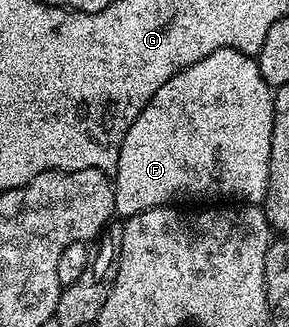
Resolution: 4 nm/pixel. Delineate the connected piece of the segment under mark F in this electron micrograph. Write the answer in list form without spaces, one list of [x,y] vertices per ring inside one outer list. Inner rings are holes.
[[[212,51],[212,55],[172,74],[136,115],[118,149],[118,169],[112,174],[115,214],[125,219],[161,205],[190,203],[186,201],[262,205],[268,191],[273,122],[272,86],[264,79],[257,60],[246,53]]]

